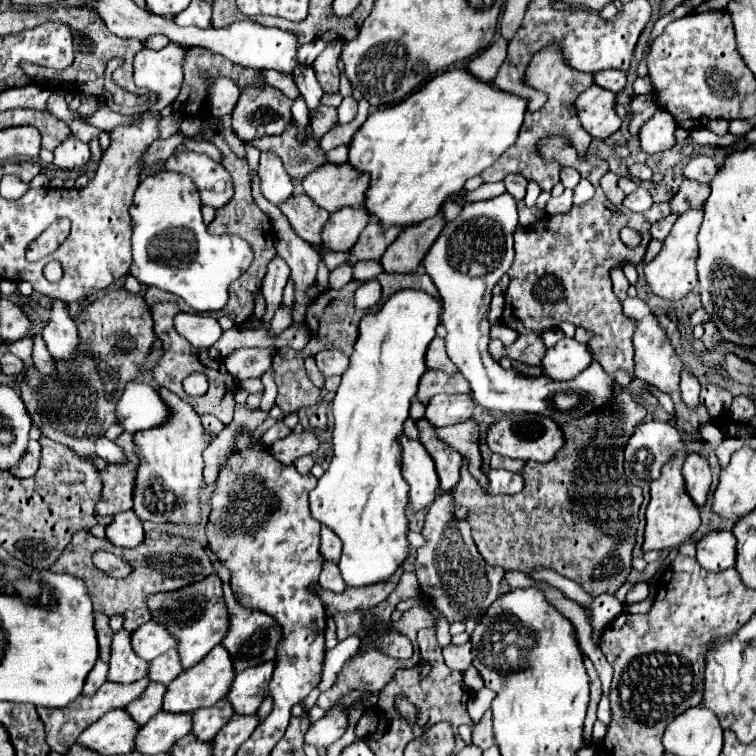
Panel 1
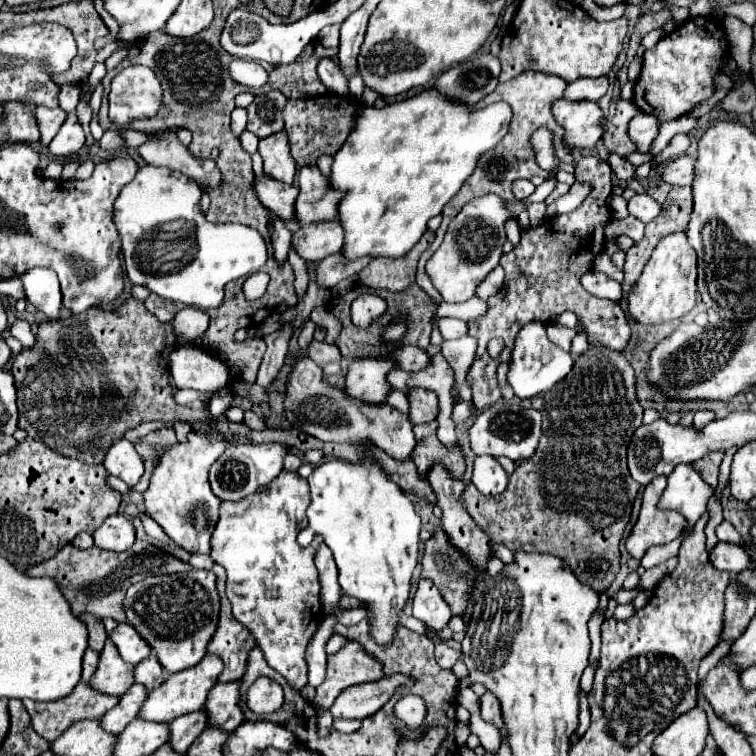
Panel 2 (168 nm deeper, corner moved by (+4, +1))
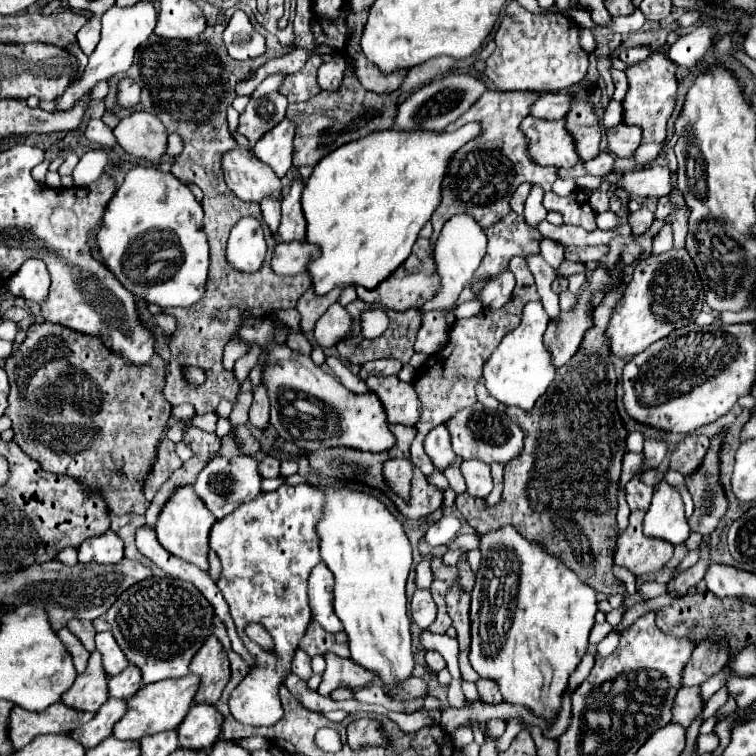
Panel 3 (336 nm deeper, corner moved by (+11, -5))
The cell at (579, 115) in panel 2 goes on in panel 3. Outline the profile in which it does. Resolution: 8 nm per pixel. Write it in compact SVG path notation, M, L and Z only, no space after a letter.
M527 116L521 122L521 132L527 140L529 158L539 166L573 168L579 162L573 138L565 130L563 120L547 122Z

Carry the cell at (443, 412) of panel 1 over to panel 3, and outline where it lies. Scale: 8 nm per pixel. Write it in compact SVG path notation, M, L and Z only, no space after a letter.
M371 376L365 384L381 400L391 424L413 426L419 420L421 402L411 384L401 382L397 376Z

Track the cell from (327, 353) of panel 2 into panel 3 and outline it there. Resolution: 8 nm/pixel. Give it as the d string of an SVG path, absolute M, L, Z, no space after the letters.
M287 332L285 344L301 354L311 354L311 342L307 340L307 336L303 332Z

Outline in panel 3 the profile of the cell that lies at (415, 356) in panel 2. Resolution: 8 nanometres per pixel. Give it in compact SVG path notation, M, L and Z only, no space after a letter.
M387 358L387 360L373 360L373 362L367 362L361 366L359 370L359 378L361 380L367 380L369 376L391 376L391 374L397 374L401 370L401 362L393 360L393 358Z

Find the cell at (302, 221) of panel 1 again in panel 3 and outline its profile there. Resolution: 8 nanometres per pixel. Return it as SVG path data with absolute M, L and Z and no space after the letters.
M235 146L221 158L227 186L247 202L261 202L265 196L281 196L281 180L261 162L251 148Z

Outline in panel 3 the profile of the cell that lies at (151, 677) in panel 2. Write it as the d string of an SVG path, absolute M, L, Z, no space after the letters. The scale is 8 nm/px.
M127 666L121 674L109 678L109 696L113 698L131 698L141 688L141 670L137 666Z

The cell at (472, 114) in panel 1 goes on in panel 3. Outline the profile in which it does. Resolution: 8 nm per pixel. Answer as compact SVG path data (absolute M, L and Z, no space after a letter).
M477 122L465 124L455 132L381 130L359 138L357 142L349 142L349 146L337 148L333 154L327 154L315 166L301 198L307 220L305 242L315 244L321 250L319 258L307 264L313 292L317 296L325 296L335 286L363 286L373 290L393 270L397 270L397 266L401 266L411 254L411 246L415 244L419 230L441 202L441 182L447 172L449 158L479 132L481 128Z

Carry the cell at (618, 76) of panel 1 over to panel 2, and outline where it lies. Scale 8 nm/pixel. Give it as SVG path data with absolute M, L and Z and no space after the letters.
M608 76L580 78L580 80L574 80L572 84L568 84L564 98L566 100L600 100L606 94L608 86L610 86Z

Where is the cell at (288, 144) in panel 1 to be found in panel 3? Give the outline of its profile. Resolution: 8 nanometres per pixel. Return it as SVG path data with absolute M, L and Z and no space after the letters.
M345 76L341 88L337 92L319 92L313 98L313 114L297 110L295 104L287 108L287 116L297 122L297 134L295 134L295 152L293 152L293 166L315 166L323 156L337 150L343 144L349 144L353 140L365 138L371 132L387 130L393 126L397 110L397 92L391 94L377 94L365 90L355 76Z

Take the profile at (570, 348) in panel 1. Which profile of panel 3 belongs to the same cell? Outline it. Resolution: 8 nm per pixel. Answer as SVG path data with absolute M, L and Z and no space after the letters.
M527 302L523 308L523 320L519 328L509 332L495 352L487 358L483 368L487 392L505 406L517 406L521 410L531 410L539 396L545 394L555 378L555 368L551 366L551 356L543 346L543 332L547 328L549 316L541 302Z

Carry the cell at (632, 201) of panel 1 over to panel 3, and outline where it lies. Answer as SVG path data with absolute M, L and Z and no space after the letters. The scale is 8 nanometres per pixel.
M641 206L637 212L633 212L633 214L631 214L631 220L629 220L633 234L643 234L643 232L653 224L653 220L655 220L653 212L651 212L649 208Z

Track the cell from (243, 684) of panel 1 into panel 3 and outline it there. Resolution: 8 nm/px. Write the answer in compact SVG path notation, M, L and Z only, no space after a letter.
M193 704L177 734L185 750L211 750L221 736L221 714L209 704Z

